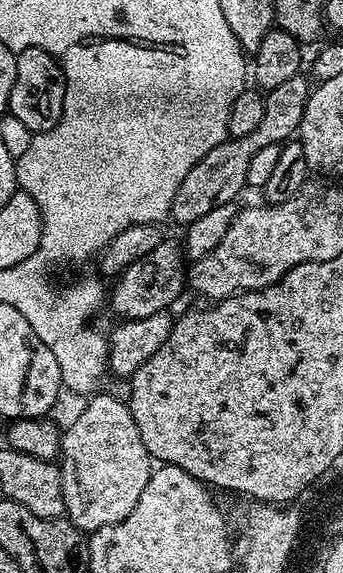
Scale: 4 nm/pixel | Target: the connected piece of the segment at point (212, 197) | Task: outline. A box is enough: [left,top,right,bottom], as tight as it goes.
[172,74,313,226]

